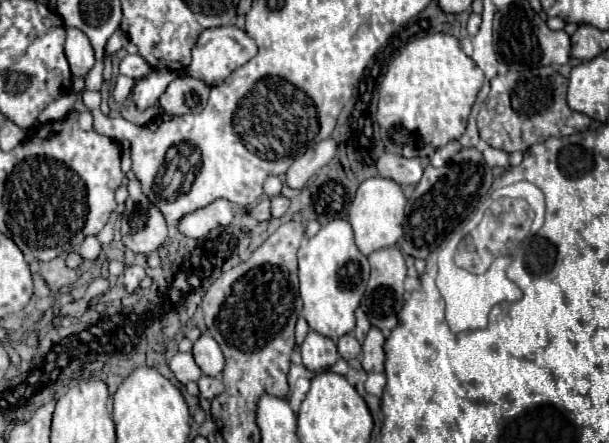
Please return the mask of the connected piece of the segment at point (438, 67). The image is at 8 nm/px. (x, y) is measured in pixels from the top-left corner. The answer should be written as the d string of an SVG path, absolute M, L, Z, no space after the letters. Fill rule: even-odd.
M425 33L411 38L392 56L387 65L386 77L380 85L378 125L386 151L400 153L402 157L432 155L436 147L442 147L448 141L458 139L466 129L470 109L482 83L484 83L482 71L460 49L460 41L456 37L444 33Z

